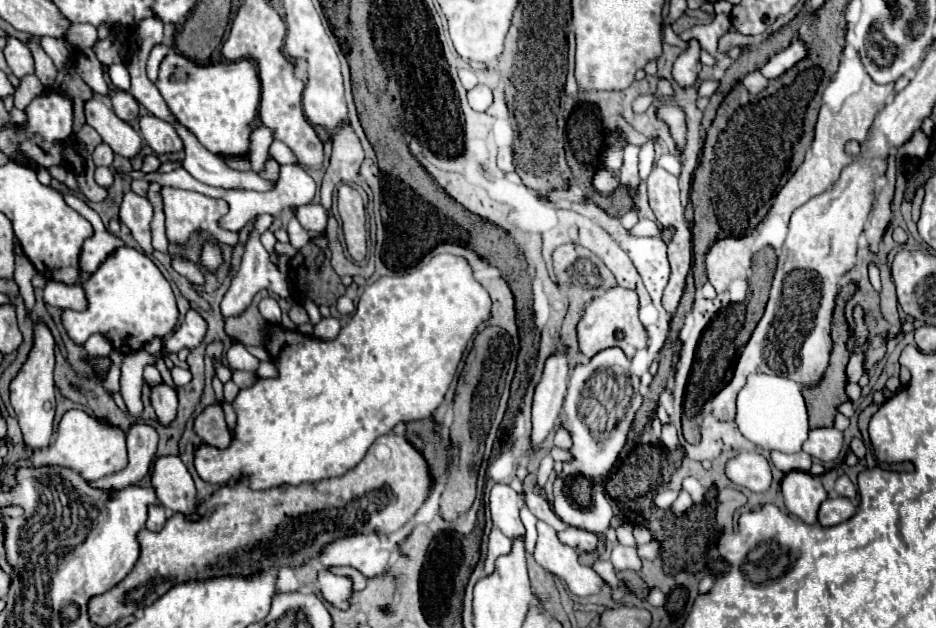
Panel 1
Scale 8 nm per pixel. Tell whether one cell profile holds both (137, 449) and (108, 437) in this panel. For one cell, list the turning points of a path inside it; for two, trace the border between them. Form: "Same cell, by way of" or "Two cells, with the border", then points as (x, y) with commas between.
Two cells, with the border (87, 481), (99, 480), (104, 476), (114, 475), (126, 469), (126, 466), (128, 465), (126, 437)

